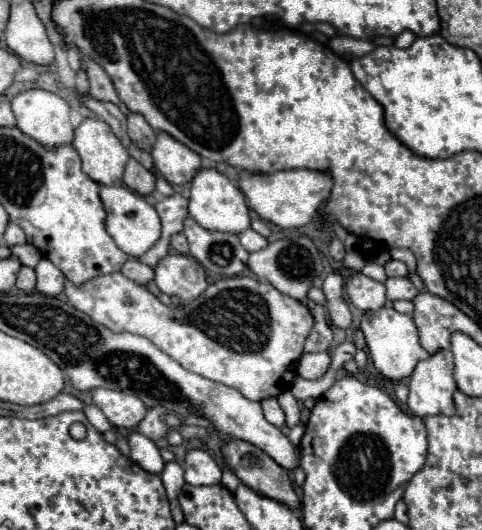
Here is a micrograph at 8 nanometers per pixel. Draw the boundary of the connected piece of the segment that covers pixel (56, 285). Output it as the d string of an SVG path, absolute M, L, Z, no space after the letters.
M42 258L36 266L36 290L44 296L58 296L64 292L64 274L60 268L56 268L48 258Z

